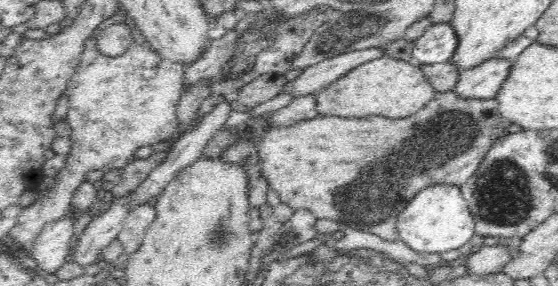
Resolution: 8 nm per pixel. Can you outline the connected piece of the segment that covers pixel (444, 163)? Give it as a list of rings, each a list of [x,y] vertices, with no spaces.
[[[449,91],[449,92],[434,92],[433,98],[430,99],[429,102],[425,104],[425,108],[423,110],[419,110],[417,114],[413,114],[413,116],[409,116],[409,118],[385,118],[382,116],[372,116],[372,117],[363,117],[363,118],[355,118],[355,117],[338,117],[338,116],[329,116],[329,115],[317,115],[315,118],[307,119],[307,120],[300,120],[296,123],[291,123],[290,125],[287,125],[286,127],[279,127],[277,125],[270,125],[269,130],[265,130],[264,132],[253,132],[253,130],[249,130],[245,126],[242,127],[242,130],[240,132],[240,136],[244,136],[248,131],[251,131],[251,140],[256,140],[254,143],[256,144],[258,155],[260,158],[260,169],[262,170],[262,175],[267,179],[268,185],[275,190],[275,192],[278,192],[278,196],[280,198],[280,202],[284,202],[285,204],[288,204],[294,212],[297,212],[297,210],[308,210],[309,212],[312,212],[319,220],[323,220],[323,218],[327,220],[336,220],[339,222],[345,222],[352,226],[352,228],[356,228],[357,230],[375,234],[379,237],[381,237],[383,240],[389,240],[391,242],[398,241],[400,239],[400,234],[397,228],[397,218],[399,216],[399,213],[415,198],[415,194],[417,192],[421,192],[425,187],[431,186],[433,184],[451,184],[460,187],[462,184],[465,184],[465,182],[468,181],[469,177],[473,176],[473,173],[476,172],[478,169],[478,166],[481,164],[481,161],[485,158],[485,155],[487,154],[487,151],[497,142],[498,138],[504,137],[508,132],[507,128],[512,124],[511,121],[507,121],[503,116],[500,118],[495,118],[493,120],[493,100],[489,99],[476,99],[476,98],[463,98],[455,91]]]

